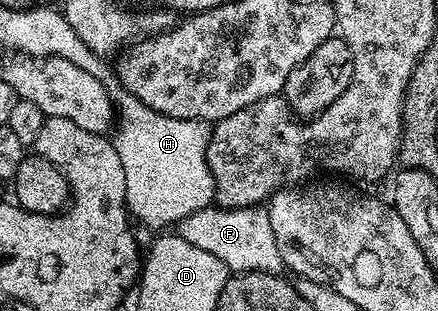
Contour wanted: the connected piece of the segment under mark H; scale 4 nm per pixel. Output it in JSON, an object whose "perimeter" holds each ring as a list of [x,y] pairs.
{"perimeter":[[[123,91],[121,95],[122,97],[119,95],[116,100],[117,107],[120,109],[120,119],[117,121],[116,131],[112,136],[112,143],[116,150],[116,154],[120,158],[120,164],[124,166],[124,174],[126,175],[126,206],[129,215],[133,217],[135,221],[138,219],[140,223],[147,224],[150,228],[162,228],[158,230],[169,229],[166,228],[169,224],[171,224],[171,226],[177,226],[182,220],[188,218],[189,215],[211,203],[212,193],[214,191],[214,175],[210,173],[210,164],[206,160],[206,148],[210,145],[211,125],[205,120],[170,118],[164,114],[160,114],[156,110],[152,110],[148,106],[144,106],[144,102],[137,100],[130,92]]]}

